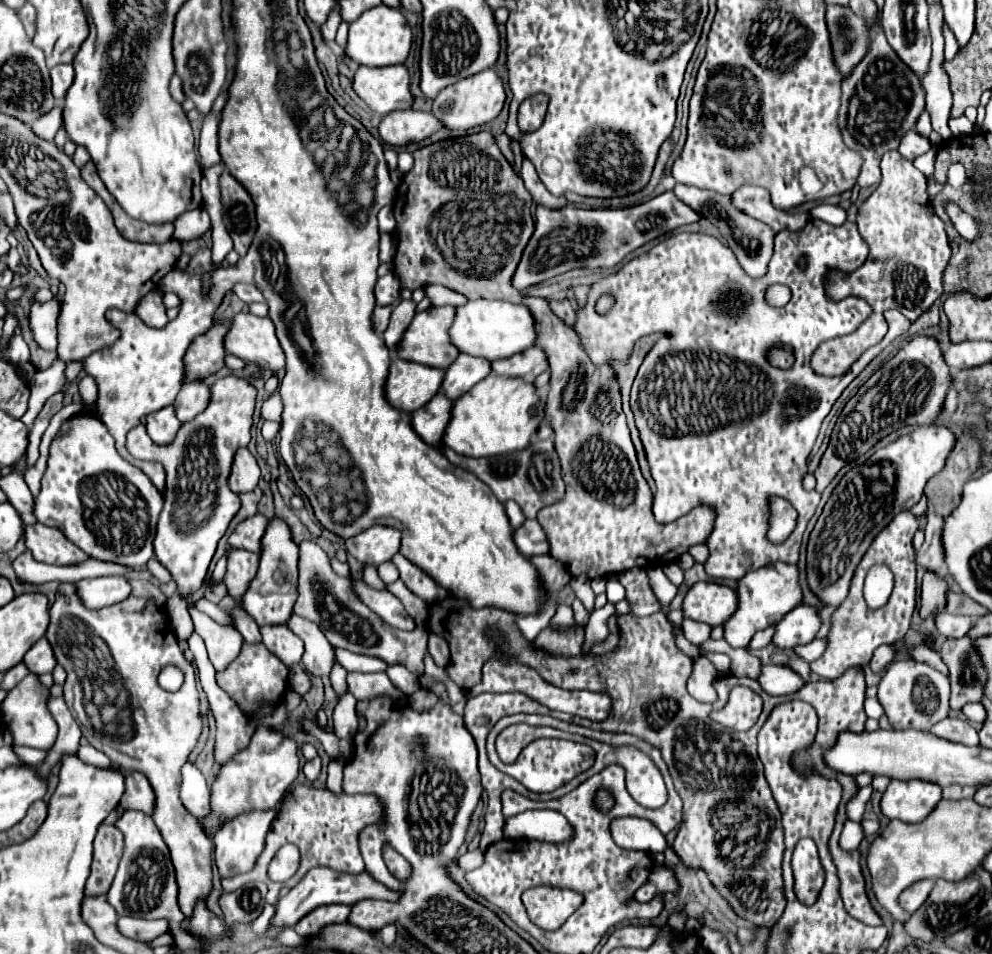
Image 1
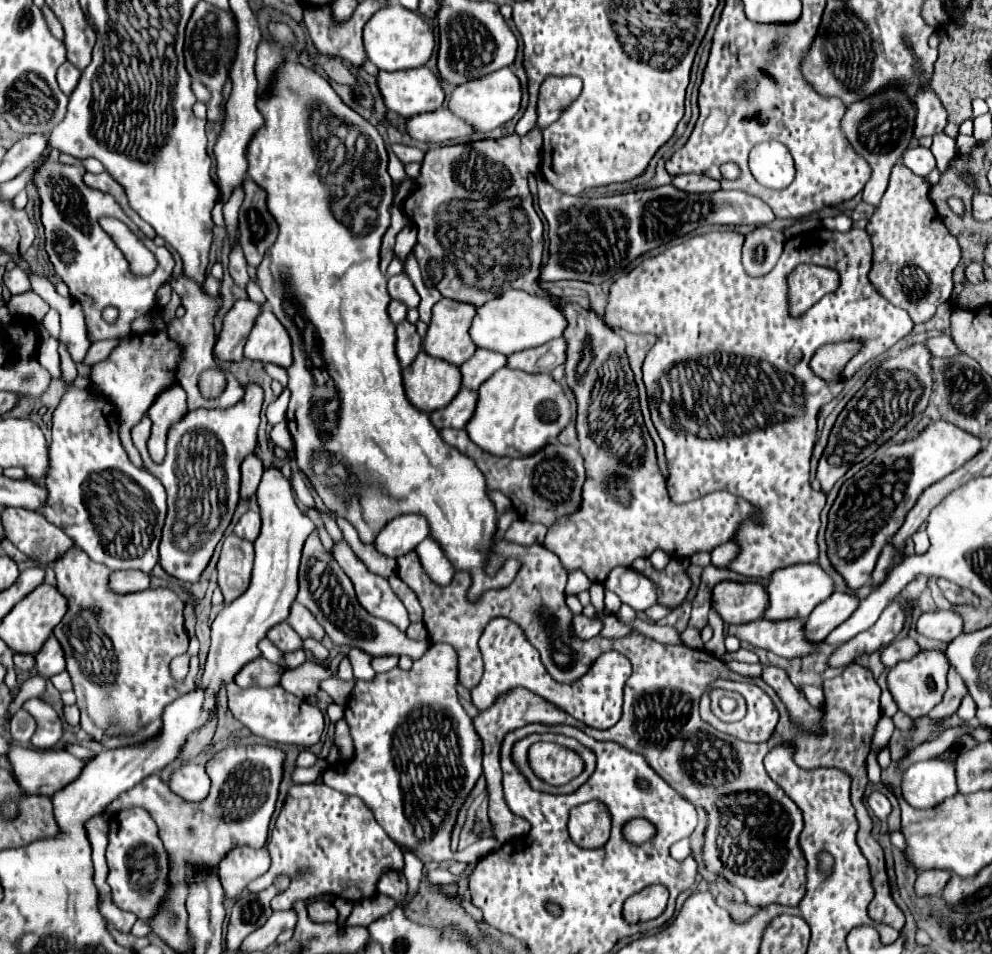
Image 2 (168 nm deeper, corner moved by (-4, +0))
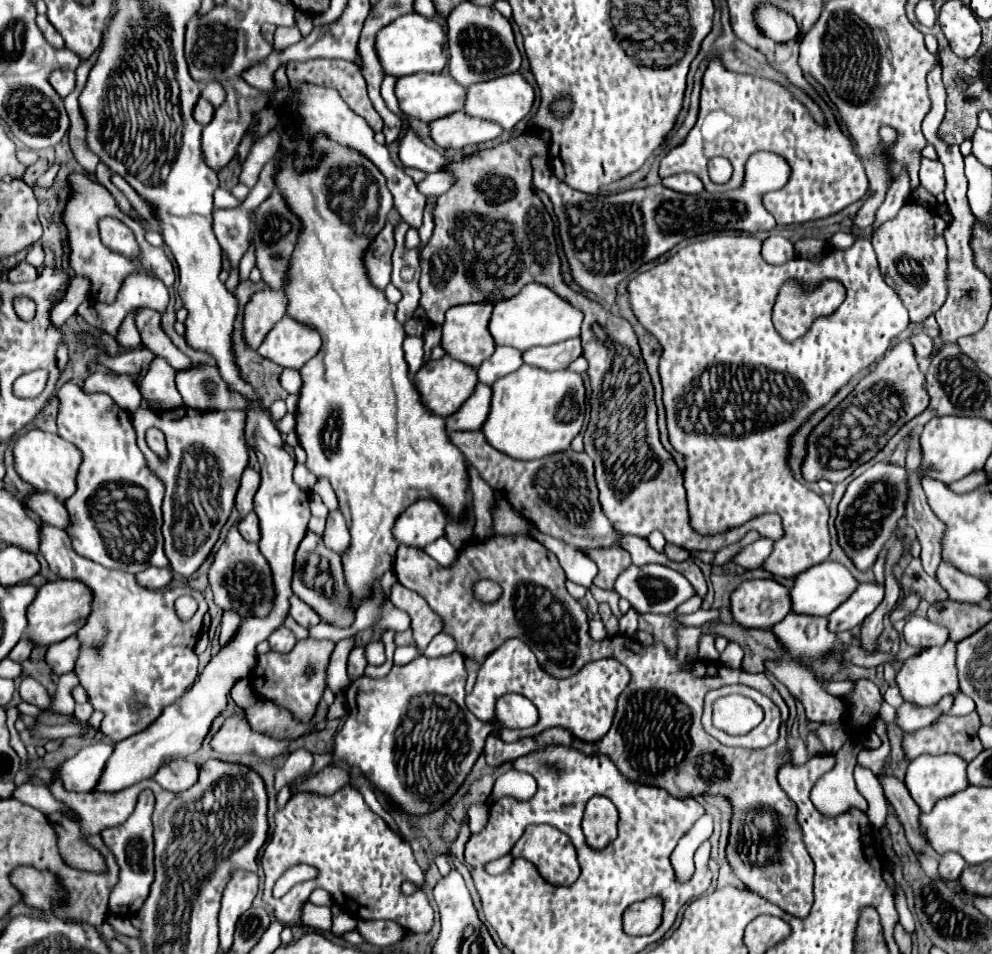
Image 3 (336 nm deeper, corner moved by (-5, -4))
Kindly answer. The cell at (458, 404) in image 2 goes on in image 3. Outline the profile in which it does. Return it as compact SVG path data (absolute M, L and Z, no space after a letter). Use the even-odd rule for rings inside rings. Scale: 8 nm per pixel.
M478 383L476 391L472 393L472 399L460 407L456 415L450 415L446 419L448 431L476 431L480 429L490 413L490 401L492 401L492 385Z

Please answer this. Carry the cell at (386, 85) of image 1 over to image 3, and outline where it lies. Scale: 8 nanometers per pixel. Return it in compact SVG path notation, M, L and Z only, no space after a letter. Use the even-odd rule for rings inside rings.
M416 73L416 75L406 75L398 79L396 97L402 113L430 123L434 119L462 111L466 101L466 87L456 83L450 73Z

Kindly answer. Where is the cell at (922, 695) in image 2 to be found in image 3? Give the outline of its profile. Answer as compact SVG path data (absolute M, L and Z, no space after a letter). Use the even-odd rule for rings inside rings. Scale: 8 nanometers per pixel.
M946 641L942 647L930 647L922 649L918 655L910 657L898 677L896 683L902 691L904 701L916 703L920 707L936 705L944 695L956 695L958 693L958 669L956 669L956 643Z

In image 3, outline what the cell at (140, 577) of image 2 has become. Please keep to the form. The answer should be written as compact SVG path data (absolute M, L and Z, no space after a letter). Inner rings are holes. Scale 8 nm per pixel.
M150 567L150 569L142 571L140 575L136 575L136 579L140 585L144 585L148 589L162 589L174 579L174 571L170 567L166 567L166 569Z

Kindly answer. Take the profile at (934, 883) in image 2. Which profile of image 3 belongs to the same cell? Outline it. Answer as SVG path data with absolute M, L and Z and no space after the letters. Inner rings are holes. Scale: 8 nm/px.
M954 851L940 855L938 861L940 861L938 871L940 871L940 875L942 875L944 879L958 879L960 873L964 871L964 867L966 867L966 861L960 859L960 855L954 853Z

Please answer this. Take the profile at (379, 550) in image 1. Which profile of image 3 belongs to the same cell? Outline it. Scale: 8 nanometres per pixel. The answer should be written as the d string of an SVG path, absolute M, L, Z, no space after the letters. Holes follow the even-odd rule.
M420 499L398 517L394 537L398 543L426 547L444 535L448 521L450 515L436 499Z

